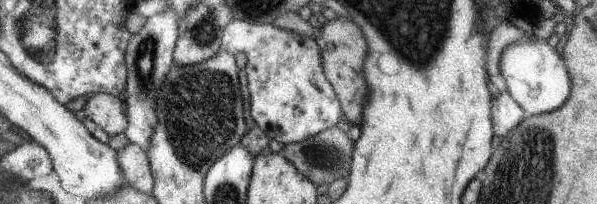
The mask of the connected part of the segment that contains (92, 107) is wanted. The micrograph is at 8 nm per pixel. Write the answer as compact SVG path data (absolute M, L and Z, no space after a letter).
M98 92L86 101L83 111L86 118L95 122L110 137L122 134L128 128L120 97Z

